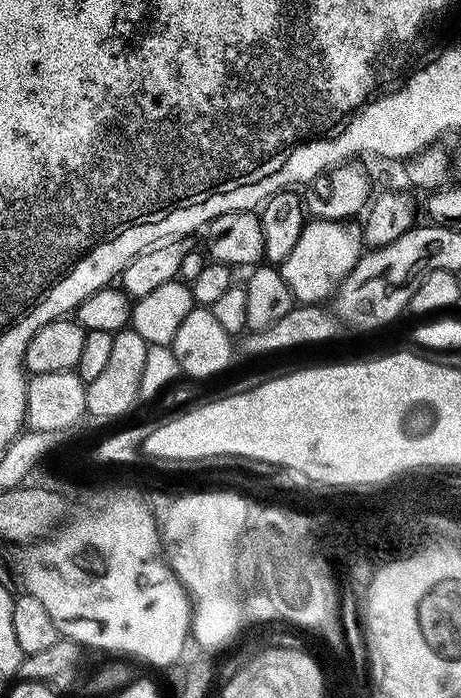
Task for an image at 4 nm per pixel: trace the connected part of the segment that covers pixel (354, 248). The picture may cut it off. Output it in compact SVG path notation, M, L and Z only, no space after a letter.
M309 219L301 230L301 236L295 243L288 257L279 265L282 278L286 278L286 286L290 286L293 301L301 304L320 304L331 294L339 289L344 280L354 270L358 258L364 255L364 229L359 223L347 220L313 220Z

